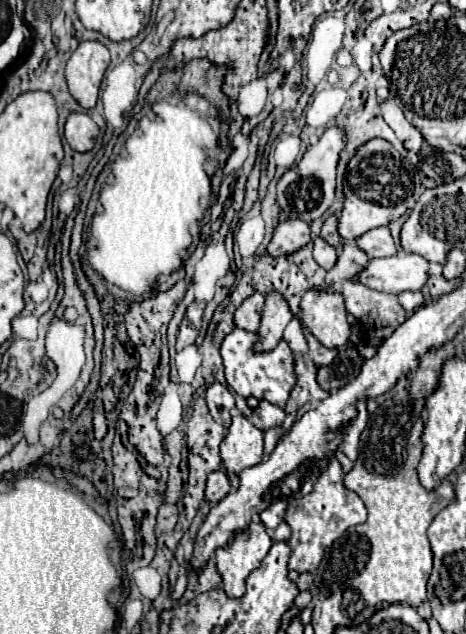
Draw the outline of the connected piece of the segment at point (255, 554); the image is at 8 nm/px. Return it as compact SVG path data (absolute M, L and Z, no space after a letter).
M250 523L246 531L238 533L228 549L216 551L218 573L228 597L242 597L246 591L246 577L260 567L272 539L262 523Z

